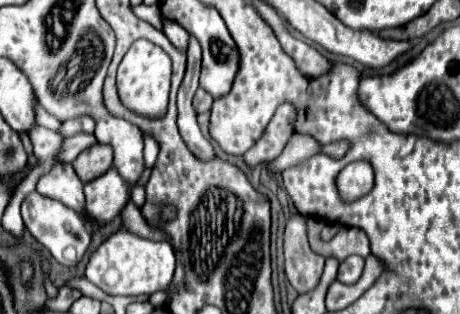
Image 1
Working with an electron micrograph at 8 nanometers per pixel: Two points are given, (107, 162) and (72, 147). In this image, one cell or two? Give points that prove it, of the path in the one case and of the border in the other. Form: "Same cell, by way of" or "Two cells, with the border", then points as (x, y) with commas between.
Two cells, with the border (72, 164), (73, 160), (81, 152), (84, 152), (96, 143)

